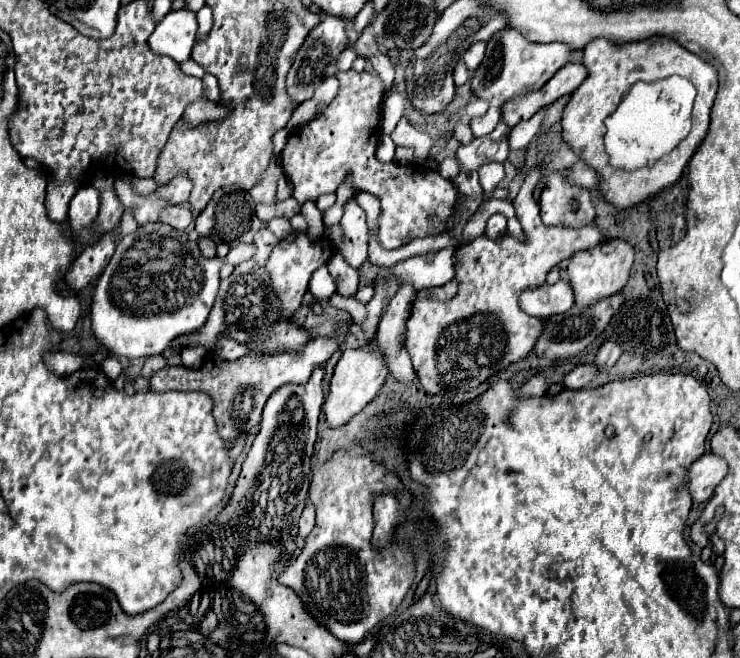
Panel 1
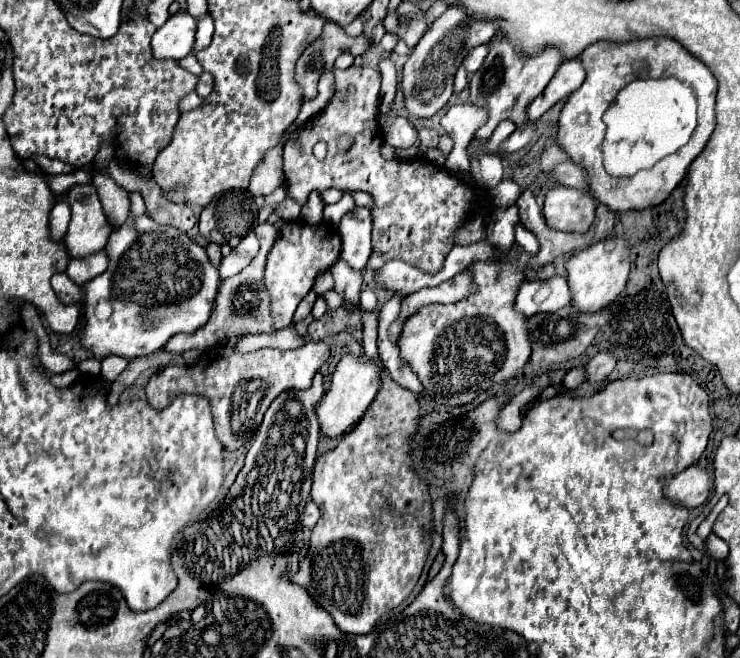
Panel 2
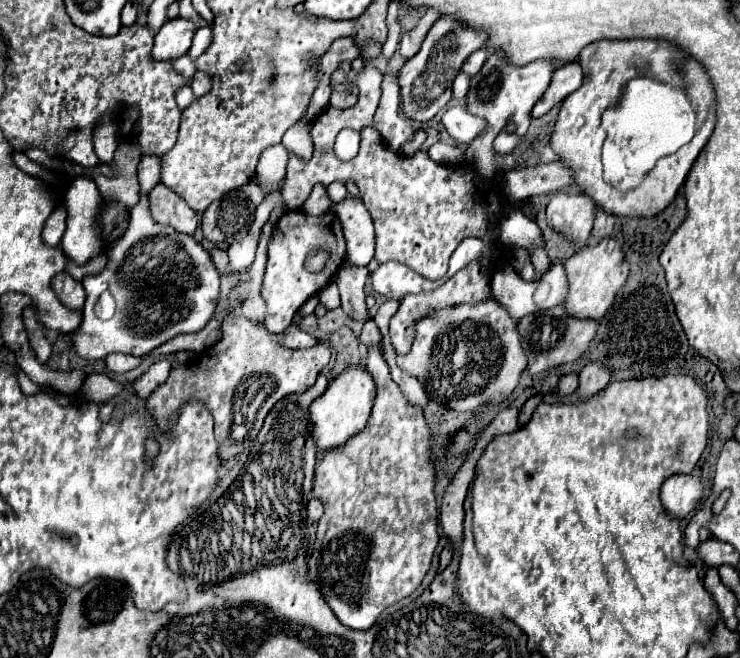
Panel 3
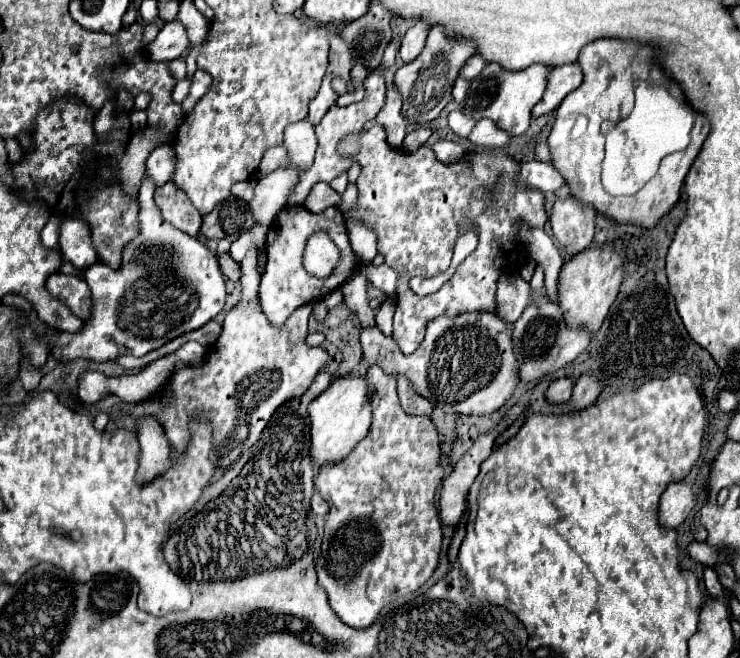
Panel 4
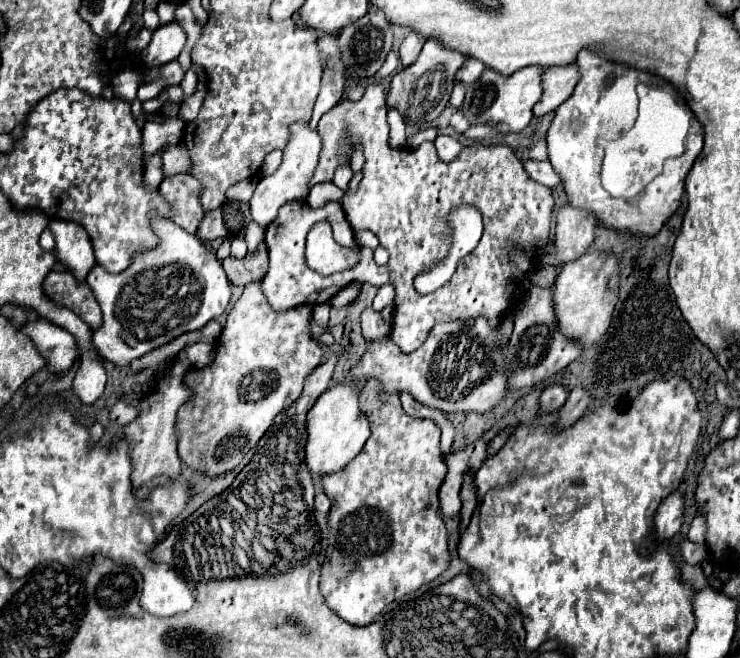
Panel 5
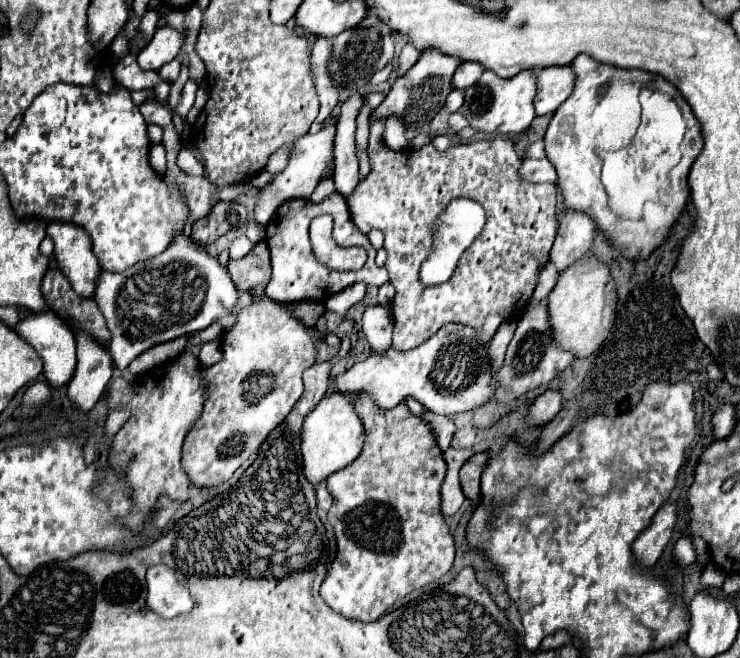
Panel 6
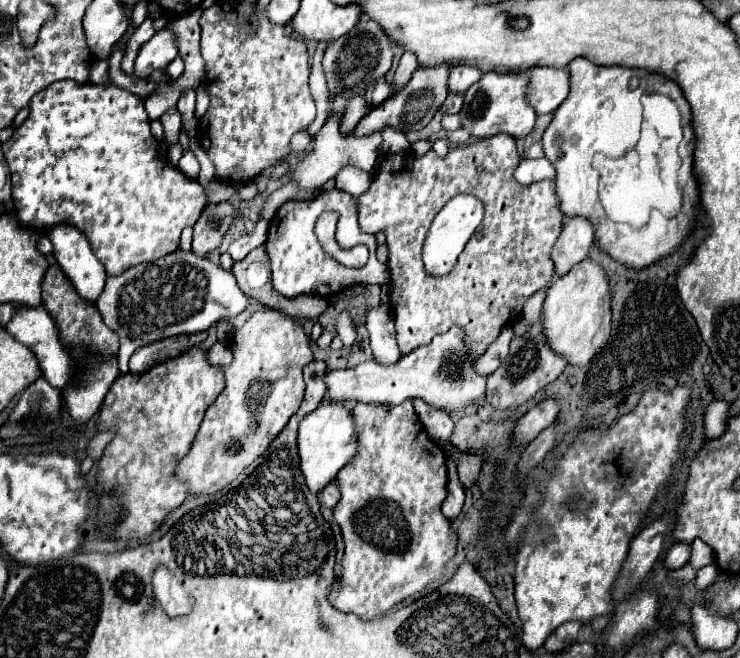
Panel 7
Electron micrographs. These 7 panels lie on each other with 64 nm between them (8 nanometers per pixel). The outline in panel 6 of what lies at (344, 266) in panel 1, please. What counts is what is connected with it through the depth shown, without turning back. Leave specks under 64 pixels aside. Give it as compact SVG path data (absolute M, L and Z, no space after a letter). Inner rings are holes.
M379 305L365 309L362 316L362 332L376 352L384 352L392 344L392 316L388 307Z

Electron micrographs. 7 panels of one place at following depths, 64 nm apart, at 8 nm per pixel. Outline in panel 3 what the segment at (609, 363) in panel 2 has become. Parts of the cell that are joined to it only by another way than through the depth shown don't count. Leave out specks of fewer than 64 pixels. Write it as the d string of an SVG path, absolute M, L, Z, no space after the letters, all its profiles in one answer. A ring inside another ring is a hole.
M588 362L582 372L580 372L580 394L584 398L590 398L594 394L598 394L600 390L604 390L610 382L610 368L600 364L600 362Z

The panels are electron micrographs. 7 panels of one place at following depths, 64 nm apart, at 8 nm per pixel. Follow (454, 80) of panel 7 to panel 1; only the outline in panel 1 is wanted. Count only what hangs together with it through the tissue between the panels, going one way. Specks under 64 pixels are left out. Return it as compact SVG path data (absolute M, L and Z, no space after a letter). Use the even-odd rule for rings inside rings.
M474 42L466 52L464 52L464 62L468 66L468 70L476 70L478 64L482 62L484 58L484 50L486 50L486 44L484 42Z

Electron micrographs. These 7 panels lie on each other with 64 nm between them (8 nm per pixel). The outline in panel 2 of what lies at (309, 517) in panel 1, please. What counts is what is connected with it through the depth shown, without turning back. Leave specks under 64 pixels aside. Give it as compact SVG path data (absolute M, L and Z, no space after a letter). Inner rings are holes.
M308 502L308 504L306 504L306 510L304 510L304 514L302 514L302 526L310 530L310 528L314 528L314 524L318 522L318 518L320 518L318 506L316 506L314 502Z

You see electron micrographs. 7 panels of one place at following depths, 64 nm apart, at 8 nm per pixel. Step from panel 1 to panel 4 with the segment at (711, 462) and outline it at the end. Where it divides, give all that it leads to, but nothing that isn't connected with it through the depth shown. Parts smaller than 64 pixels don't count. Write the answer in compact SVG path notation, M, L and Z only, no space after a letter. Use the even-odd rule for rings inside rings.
M670 482L660 498L660 524L678 528L694 508L694 500L696 494L688 482Z

